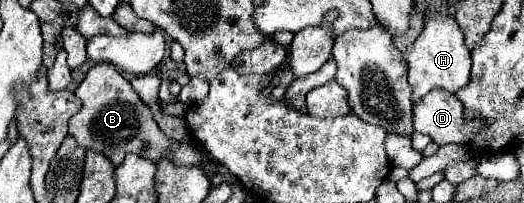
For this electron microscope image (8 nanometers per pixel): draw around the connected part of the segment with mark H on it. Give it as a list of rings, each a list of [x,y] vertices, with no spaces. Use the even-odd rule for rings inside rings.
[[[428,16],[422,34],[418,40],[404,52],[404,60],[408,62],[408,84],[412,88],[412,102],[416,104],[422,96],[426,96],[434,88],[442,88],[446,92],[458,92],[470,82],[470,52],[464,46],[464,34],[452,16]]]

